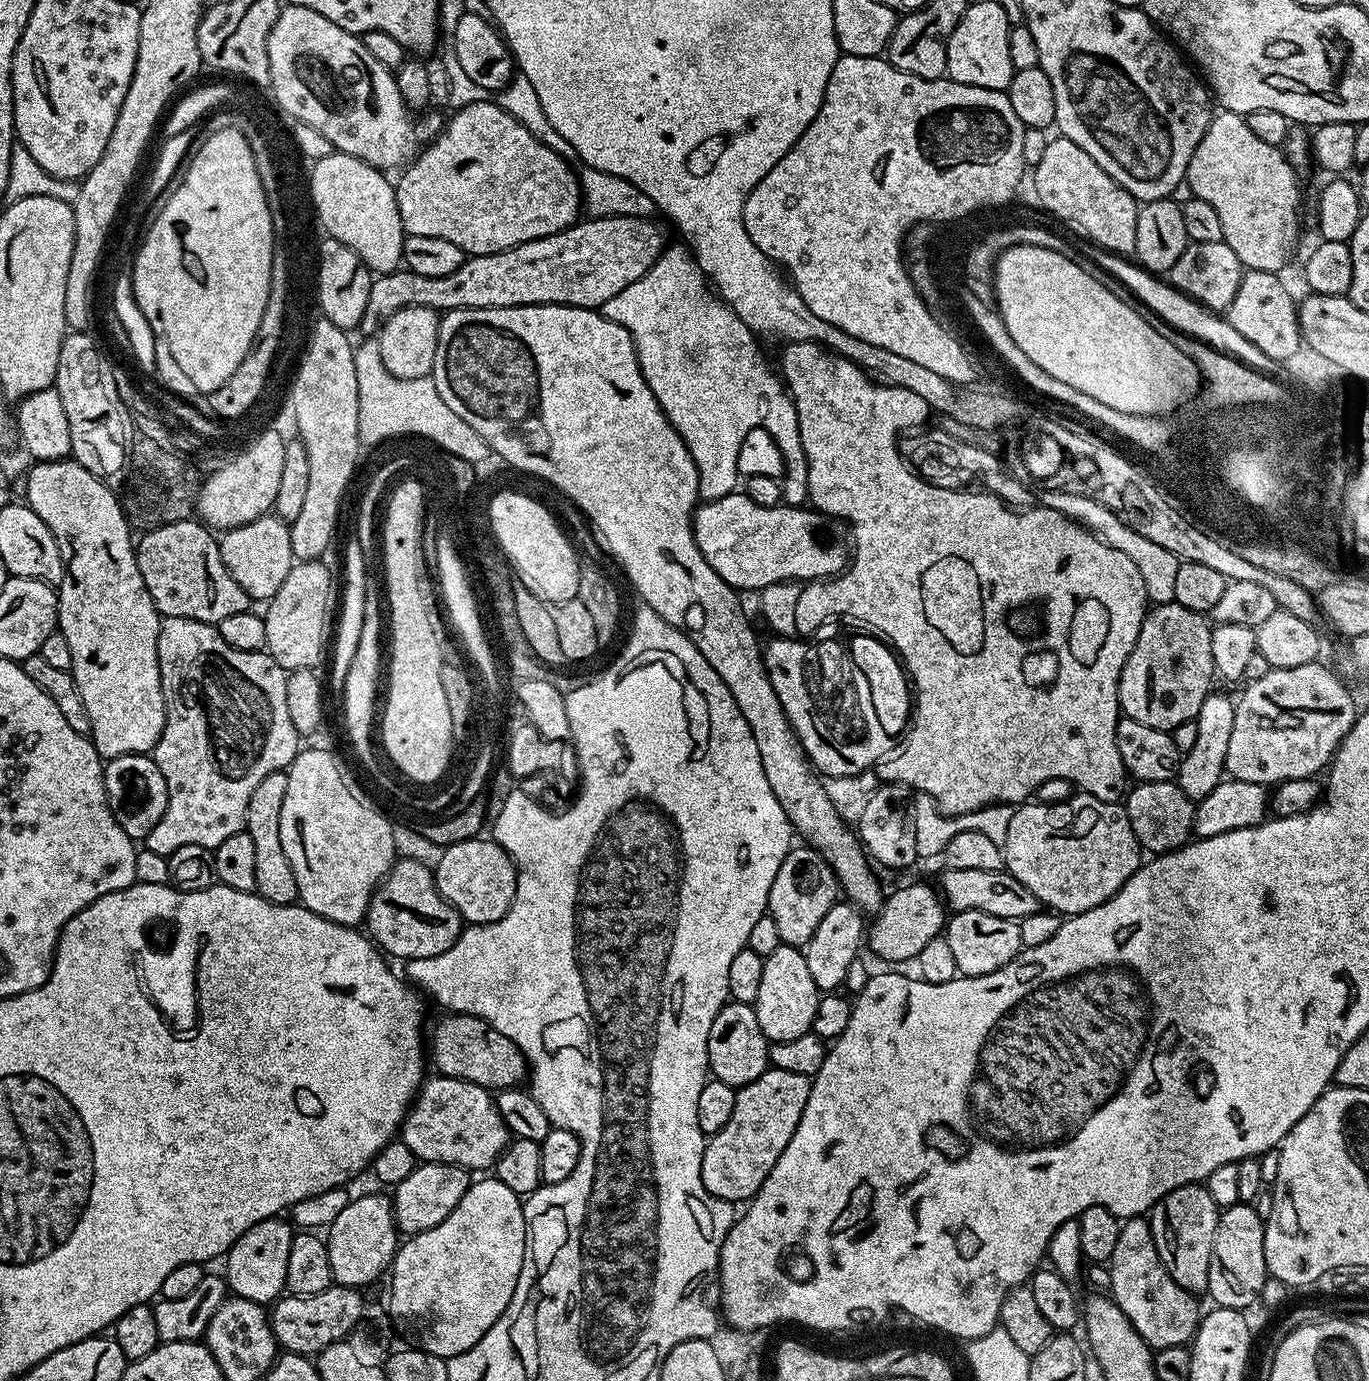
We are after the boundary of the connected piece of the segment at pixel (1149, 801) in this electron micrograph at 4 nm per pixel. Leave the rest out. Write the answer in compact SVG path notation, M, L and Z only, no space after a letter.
M1176 780L1162 782L1140 782L1136 789L1126 796L1126 807L1130 826L1136 835L1141 849L1148 854L1163 854L1183 848L1193 835L1192 823L1196 813L1196 805L1187 796Z

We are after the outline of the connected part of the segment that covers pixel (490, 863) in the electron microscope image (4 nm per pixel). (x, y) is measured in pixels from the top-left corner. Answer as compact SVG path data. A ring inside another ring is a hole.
M477 838L458 842L439 855L440 861L434 864L436 888L446 903L456 907L461 921L489 924L507 914L516 893L516 865L504 847L491 838Z

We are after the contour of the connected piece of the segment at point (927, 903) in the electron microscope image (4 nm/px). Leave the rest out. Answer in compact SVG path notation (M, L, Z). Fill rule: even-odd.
M904 884L901 886L901 888L896 888L893 890L893 892L889 891L887 895L884 897L883 904L880 905L878 911L875 913L874 919L876 921L871 921L870 927L867 929L866 932L866 948L868 951L868 948L870 951L873 952L874 955L877 956L880 960L889 960L889 965L892 966L900 966L900 963L903 962L903 960L909 960L909 962L915 961L916 955L921 952L926 947L926 942L930 942L930 938L934 938L935 936L941 935L943 933L945 927L946 927L946 905L942 899L941 893L937 891L935 887L932 888L928 884Z

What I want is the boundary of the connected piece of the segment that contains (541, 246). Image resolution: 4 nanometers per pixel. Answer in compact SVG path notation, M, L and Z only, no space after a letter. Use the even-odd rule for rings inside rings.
M600 214L596 220L581 219L558 234L522 242L485 256L468 256L454 274L442 278L426 278L407 270L385 272L377 275L370 286L370 298L366 298L366 310L360 319L359 331L372 334L379 329L398 310L406 306L426 306L441 313L452 312L456 308L517 308L527 304L569 304L575 308L603 309L607 300L614 298L630 282L638 282L650 266L660 257L666 247L666 239L652 218L642 216L622 216L619 214Z

